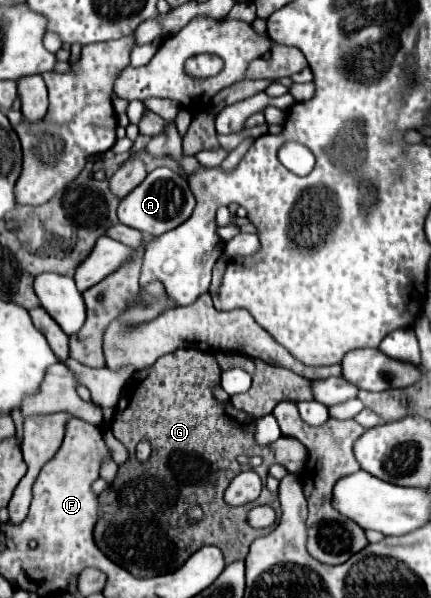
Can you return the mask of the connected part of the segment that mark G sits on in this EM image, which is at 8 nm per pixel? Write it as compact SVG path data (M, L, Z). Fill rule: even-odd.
M181 348L181 350L175 350L175 352L171 352L171 354L161 356L149 370L137 372L137 374L129 380L129 384L123 388L121 400L119 400L119 404L117 404L117 408L115 408L115 418L113 418L111 430L113 430L113 436L115 436L119 442L123 442L123 446L127 448L129 460L119 466L117 478L107 486L105 492L99 494L99 502L101 502L101 508L99 508L99 510L101 510L101 514L97 514L97 526L93 528L93 540L97 542L97 546L101 548L103 554L109 554L109 560L113 560L117 566L123 566L123 568L125 568L127 572L131 572L133 576L151 578L151 576L159 576L159 574L169 574L169 572L177 570L193 552L197 552L197 550L203 548L203 546L217 546L217 548L223 552L225 564L231 564L233 560L243 560L243 558L247 556L247 552L249 552L251 542L253 542L255 538L259 538L259 536L267 536L267 534L275 528L275 524L269 526L269 528L261 528L261 530L251 528L251 526L247 524L247 512L249 512L253 506L271 506L271 508L279 514L277 494L273 494L269 488L265 488L265 478L267 478L269 466L271 466L271 464L283 464L287 470L296 470L298 474L303 470L303 466L305 466L307 448L305 448L303 444L299 444L295 438L281 436L277 442L273 442L273 444L269 444L269 446L263 446L263 448L255 444L255 438L253 438L253 434L255 434L255 418L249 416L249 414L245 414L245 412L241 412L241 410L235 410L235 408L231 406L231 402L223 402L223 404L221 404L221 402L215 400L213 388L219 384L219 376L221 376L221 370L219 370L219 364L217 364L217 360L215 360L213 354L201 352L201 350L193 350L193 348ZM143 438L149 440L149 444L151 444L151 456L149 456L147 462L139 462L139 460L135 458L135 446L137 446L139 440L143 440ZM241 454L245 454L245 456L255 456L255 454L259 454L259 456L263 458L263 464L257 466L257 468L253 468L253 466L249 466L249 464L239 464L239 462L237 462L237 456L241 456ZM245 470L255 470L255 472L261 476L261 480L263 480L261 496L259 496L257 500L245 504L245 506L229 506L229 504L225 504L225 502L223 502L223 492L225 492L225 488L229 486L229 482L231 482L237 474L241 474L241 472L245 472ZM189 506L201 506L201 508L205 510L205 518L201 518L201 522L189 522L189 516L187 516Z

